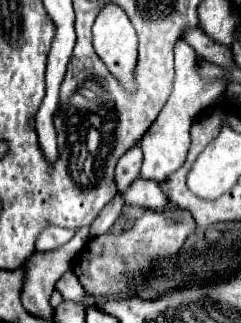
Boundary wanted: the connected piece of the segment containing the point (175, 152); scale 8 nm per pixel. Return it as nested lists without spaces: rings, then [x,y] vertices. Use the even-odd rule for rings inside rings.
[[[182,38],[179,39],[175,43],[175,85],[173,85],[171,97],[165,103],[165,107],[161,109],[161,113],[155,119],[155,123],[151,125],[151,129],[145,133],[141,140],[143,151],[141,177],[161,182],[185,163],[189,147],[191,147],[191,133],[189,133],[191,117],[195,113],[207,109],[207,105],[223,91],[225,91],[225,87],[221,83],[209,85],[197,75],[197,55],[187,43],[183,43]]]

